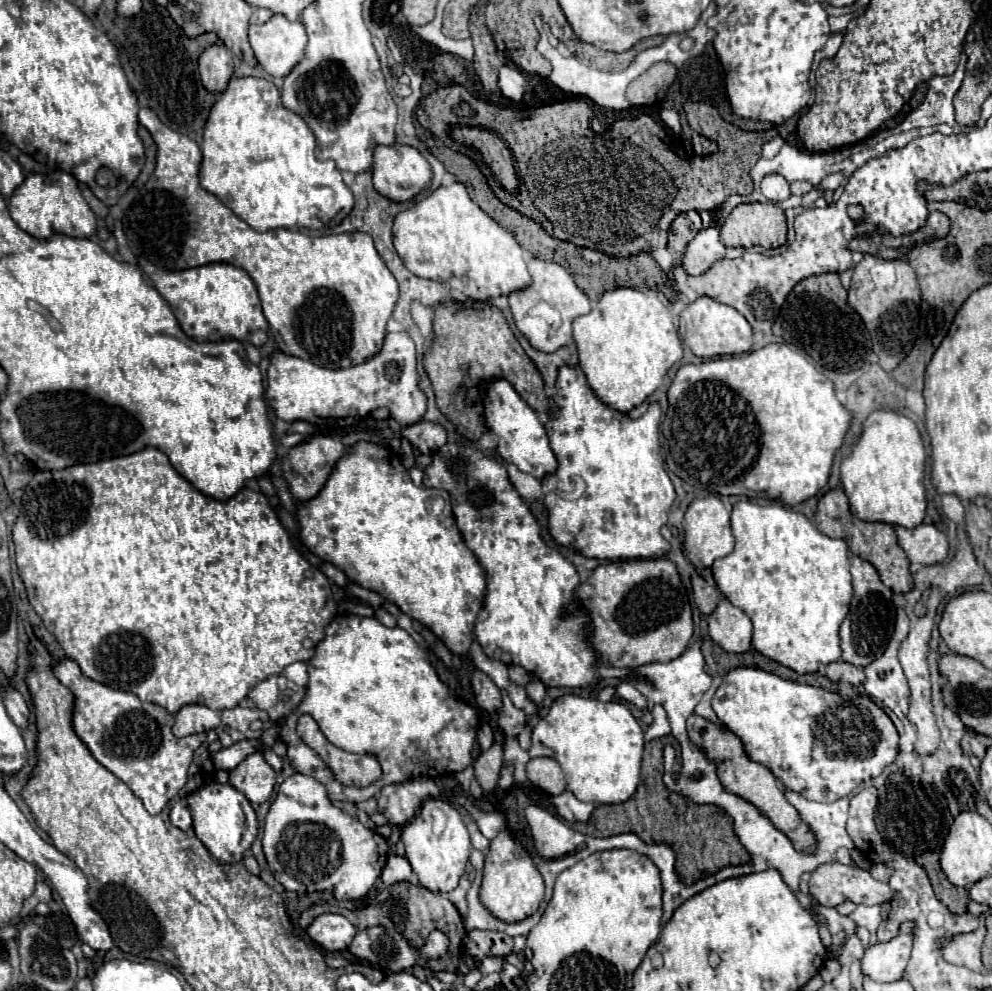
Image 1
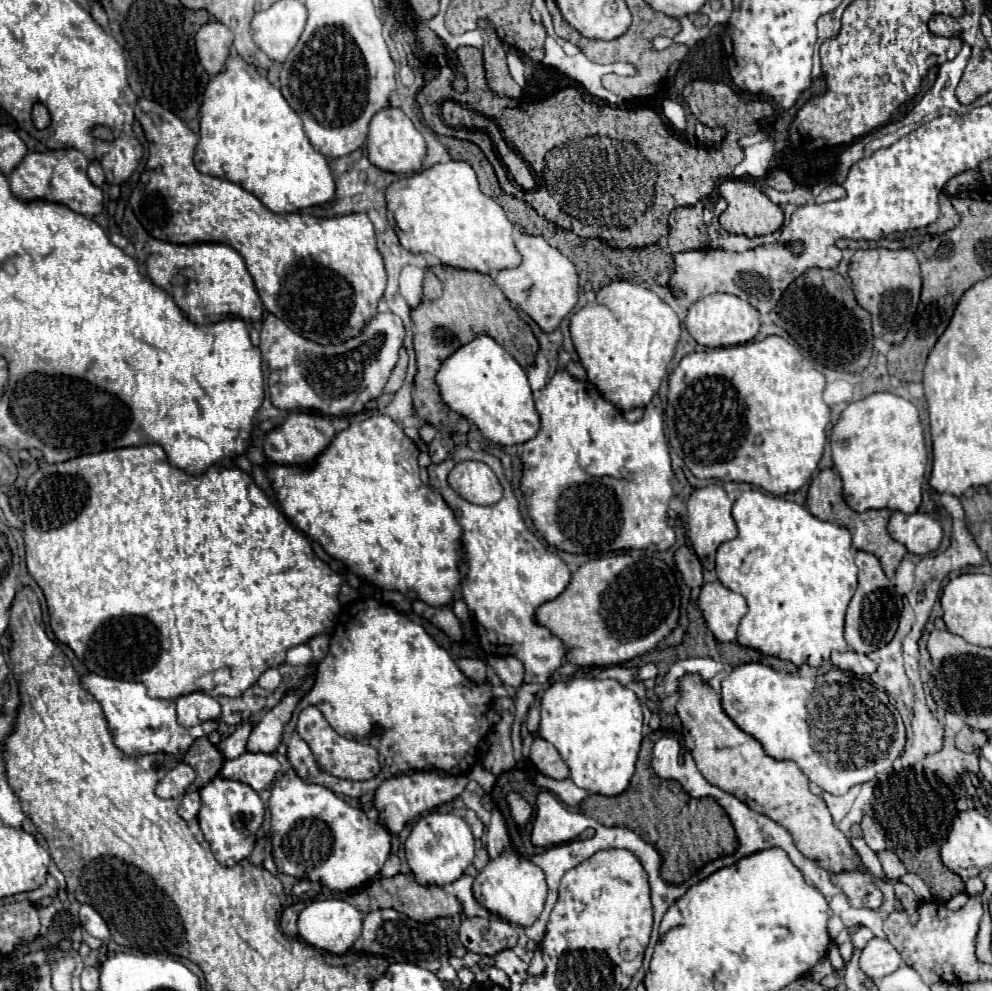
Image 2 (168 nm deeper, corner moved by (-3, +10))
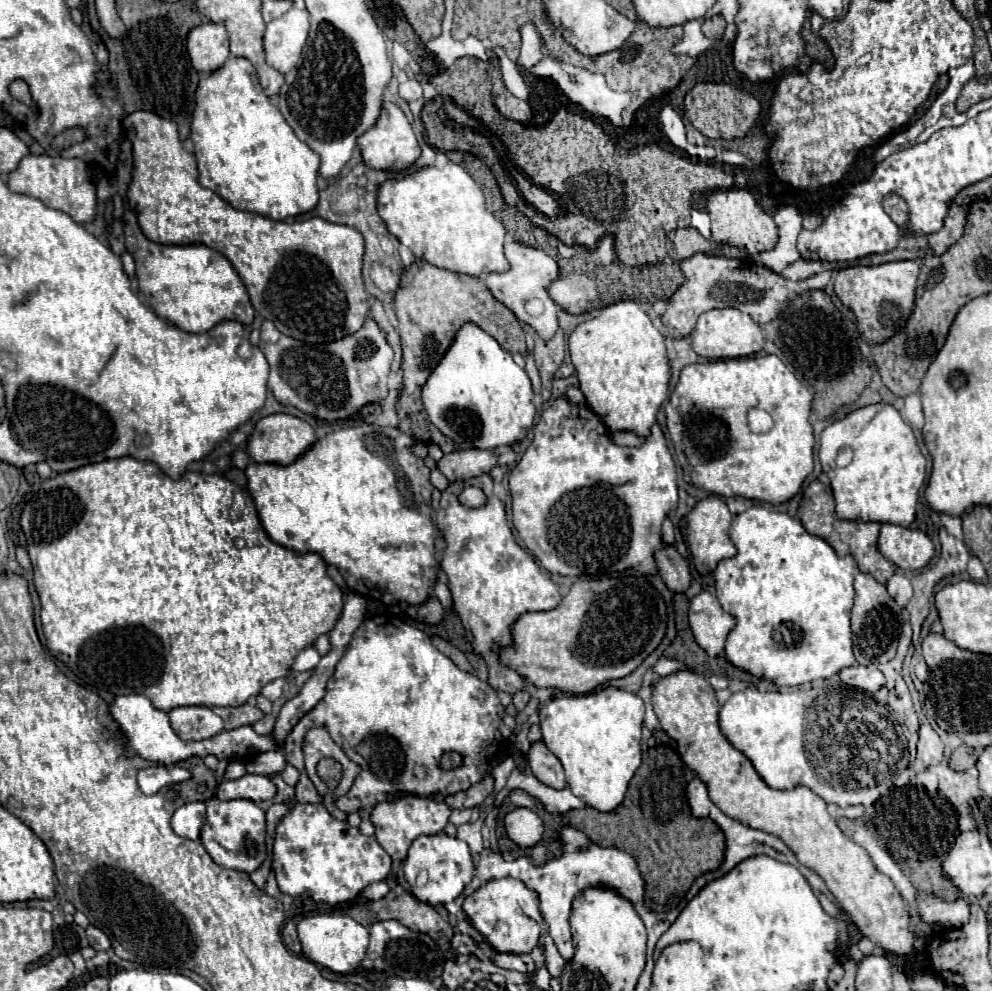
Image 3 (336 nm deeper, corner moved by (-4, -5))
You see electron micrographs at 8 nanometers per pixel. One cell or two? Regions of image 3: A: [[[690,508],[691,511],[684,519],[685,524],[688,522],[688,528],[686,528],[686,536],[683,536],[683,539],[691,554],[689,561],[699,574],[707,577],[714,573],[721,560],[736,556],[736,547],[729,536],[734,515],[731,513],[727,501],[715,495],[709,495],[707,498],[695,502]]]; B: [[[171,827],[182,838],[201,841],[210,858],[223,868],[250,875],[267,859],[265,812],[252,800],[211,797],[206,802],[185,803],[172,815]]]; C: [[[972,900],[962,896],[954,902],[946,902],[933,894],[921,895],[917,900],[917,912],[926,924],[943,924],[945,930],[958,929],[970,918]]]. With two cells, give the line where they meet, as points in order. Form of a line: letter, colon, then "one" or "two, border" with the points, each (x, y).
A: one
B: two, border (205, 802), (204, 819), (199, 832), (199, 840)
C: one

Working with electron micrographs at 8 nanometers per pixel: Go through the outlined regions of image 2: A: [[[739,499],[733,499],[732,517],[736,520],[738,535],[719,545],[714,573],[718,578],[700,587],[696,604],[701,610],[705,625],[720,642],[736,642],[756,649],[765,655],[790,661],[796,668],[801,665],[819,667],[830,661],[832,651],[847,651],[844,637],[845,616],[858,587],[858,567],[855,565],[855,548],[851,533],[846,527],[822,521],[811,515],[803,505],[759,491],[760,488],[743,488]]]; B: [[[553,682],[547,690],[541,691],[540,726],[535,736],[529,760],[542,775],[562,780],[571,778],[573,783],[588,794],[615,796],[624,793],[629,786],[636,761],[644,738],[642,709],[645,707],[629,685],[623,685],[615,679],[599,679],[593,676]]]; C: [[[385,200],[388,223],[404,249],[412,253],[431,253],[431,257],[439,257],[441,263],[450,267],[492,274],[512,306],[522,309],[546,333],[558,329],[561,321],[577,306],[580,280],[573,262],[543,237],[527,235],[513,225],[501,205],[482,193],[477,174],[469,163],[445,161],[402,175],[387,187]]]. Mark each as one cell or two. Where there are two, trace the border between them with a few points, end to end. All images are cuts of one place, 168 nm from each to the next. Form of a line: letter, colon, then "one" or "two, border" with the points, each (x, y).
A: two, border (718, 579), (724, 586), (737, 592), (746, 603), (746, 611), (736, 627), (736, 641)
B: two, border (537, 736), (547, 740), (556, 749), (566, 764), (570, 777)
C: two, border (522, 233), (513, 238), (520, 262), (511, 268), (501, 268), (493, 275)

